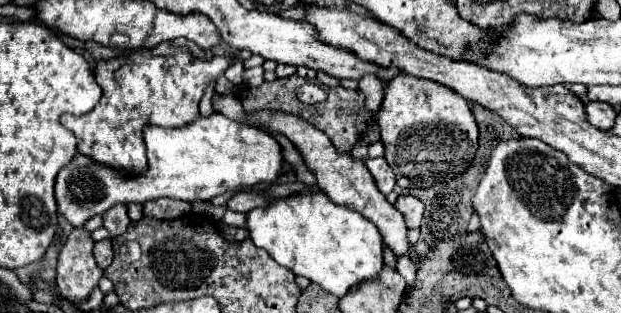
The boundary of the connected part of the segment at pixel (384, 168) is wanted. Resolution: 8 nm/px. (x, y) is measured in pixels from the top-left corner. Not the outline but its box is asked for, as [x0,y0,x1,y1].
[365,156,395,196]

